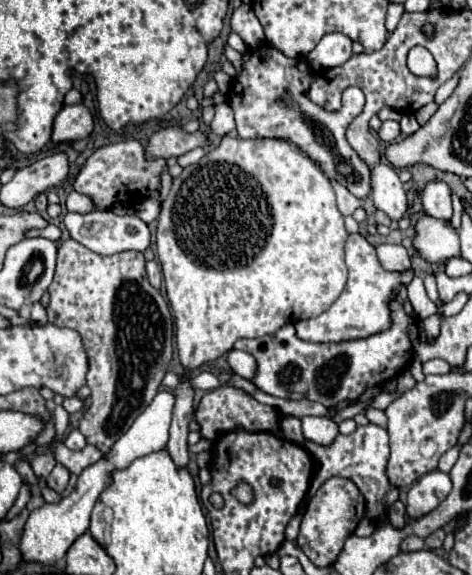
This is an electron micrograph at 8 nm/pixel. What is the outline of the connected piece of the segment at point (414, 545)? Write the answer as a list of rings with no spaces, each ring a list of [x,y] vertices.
[[[408,535],[400,545],[400,551],[420,551],[420,549],[424,549],[424,541],[416,535]]]

